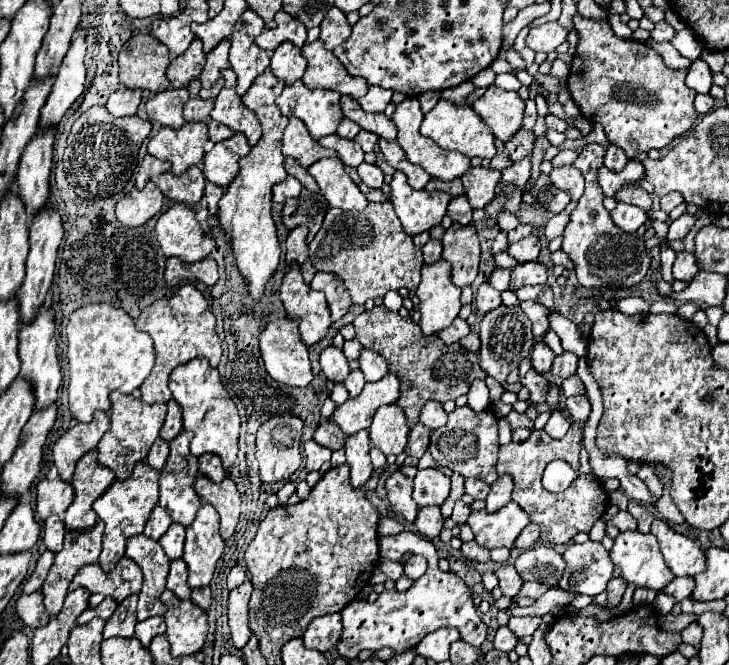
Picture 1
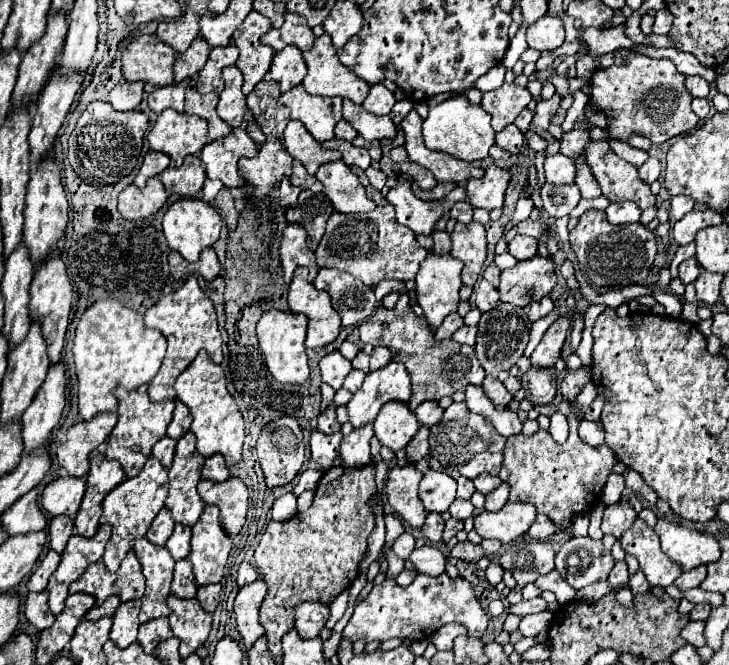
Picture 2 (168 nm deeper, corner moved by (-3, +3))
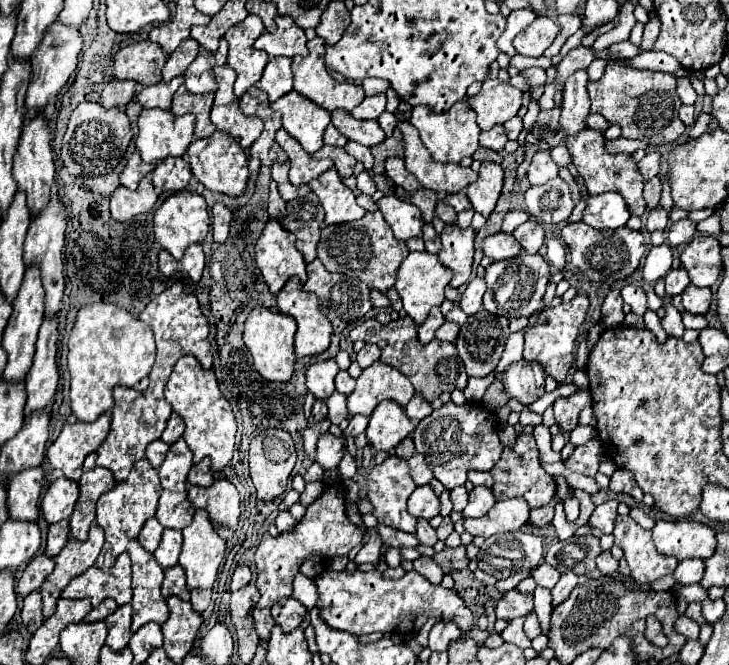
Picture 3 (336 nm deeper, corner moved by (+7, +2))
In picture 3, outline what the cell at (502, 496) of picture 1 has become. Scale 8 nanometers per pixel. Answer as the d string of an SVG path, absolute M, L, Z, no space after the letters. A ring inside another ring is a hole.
M475 487L475 489L469 493L469 503L467 503L467 507L463 509L463 515L465 515L465 517L481 517L481 515L485 515L493 505L495 505L495 497L493 497L491 489L487 489L487 487Z

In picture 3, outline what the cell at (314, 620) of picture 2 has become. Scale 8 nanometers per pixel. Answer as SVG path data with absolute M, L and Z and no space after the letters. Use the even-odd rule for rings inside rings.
M291 597L277 601L271 609L271 615L273 615L275 623L283 629L283 633L291 633L293 629L301 627L307 613L309 611L297 599L291 599Z

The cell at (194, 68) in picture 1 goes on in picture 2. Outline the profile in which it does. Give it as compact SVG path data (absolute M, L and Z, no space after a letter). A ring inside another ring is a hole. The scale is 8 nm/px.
M197 36L185 52L177 54L177 62L175 62L175 82L181 82L185 78L197 76L197 72L205 66L205 62L209 58L209 50L211 50L209 44L201 36Z

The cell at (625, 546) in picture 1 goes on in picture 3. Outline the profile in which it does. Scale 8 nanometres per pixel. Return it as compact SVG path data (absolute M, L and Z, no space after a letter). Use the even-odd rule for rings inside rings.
M629 515L627 517L617 517L615 519L615 531L613 531L613 535L615 535L615 545L619 545L621 549L623 549L623 553L625 553L625 559L627 559L627 563L629 563L629 567L631 567L631 577L635 579L635 581L639 581L639 583L653 583L653 581L657 581L659 577L663 577L663 575L667 575L667 573L673 573L675 571L675 563L679 563L679 561L675 561L673 557L665 557L665 555L661 555L657 549L655 549L655 545L653 545L653 539L651 539L651 531L645 531L641 525L637 525Z

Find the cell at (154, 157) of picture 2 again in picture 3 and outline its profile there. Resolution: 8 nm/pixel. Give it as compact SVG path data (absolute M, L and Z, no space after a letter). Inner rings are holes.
M133 153L131 159L127 161L127 167L125 167L123 173L121 173L121 185L129 187L129 189L135 189L137 183L139 183L147 173L151 173L153 169L155 169L155 163L145 163L145 161L141 161L139 153Z

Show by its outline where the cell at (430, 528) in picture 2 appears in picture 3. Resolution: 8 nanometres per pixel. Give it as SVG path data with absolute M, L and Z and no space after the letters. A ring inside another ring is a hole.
M419 519L415 535L417 535L419 543L423 543L423 545L435 545L435 543L437 543L435 529L429 525L429 521L427 521L427 519Z

